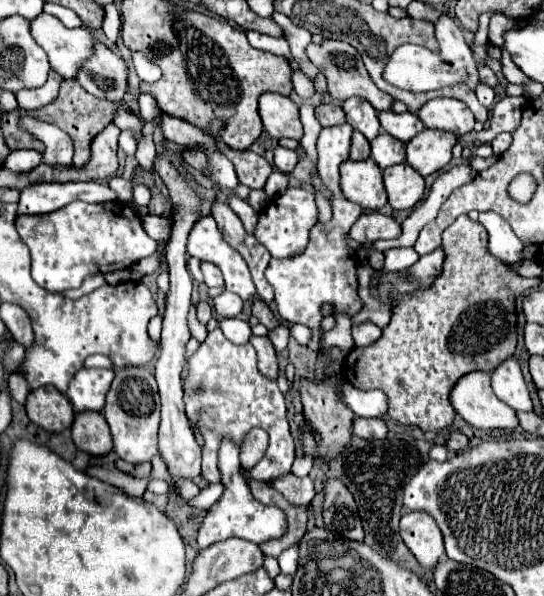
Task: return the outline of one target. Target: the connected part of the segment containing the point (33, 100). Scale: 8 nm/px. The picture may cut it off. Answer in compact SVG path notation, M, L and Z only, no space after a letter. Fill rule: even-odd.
M49 72L47 82L41 88L33 88L33 90L19 90L17 92L17 102L23 110L37 110L41 106L47 106L49 102L53 102L53 98L57 98L57 90L61 86L63 78L61 74L53 74Z

